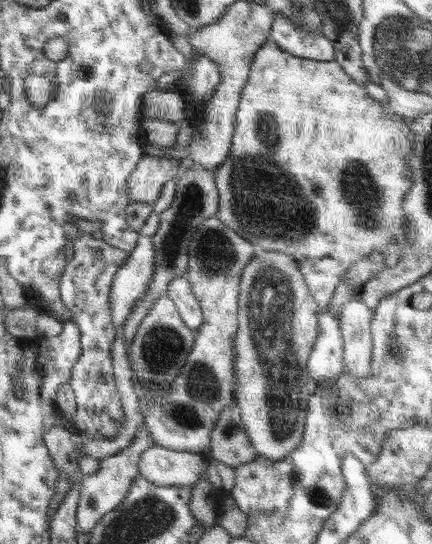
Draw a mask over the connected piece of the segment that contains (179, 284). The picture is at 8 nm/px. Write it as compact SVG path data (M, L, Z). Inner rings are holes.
M185 276L173 279L166 295L175 303L183 323L190 330L198 331L204 324L202 310L196 296L192 293L190 282Z

